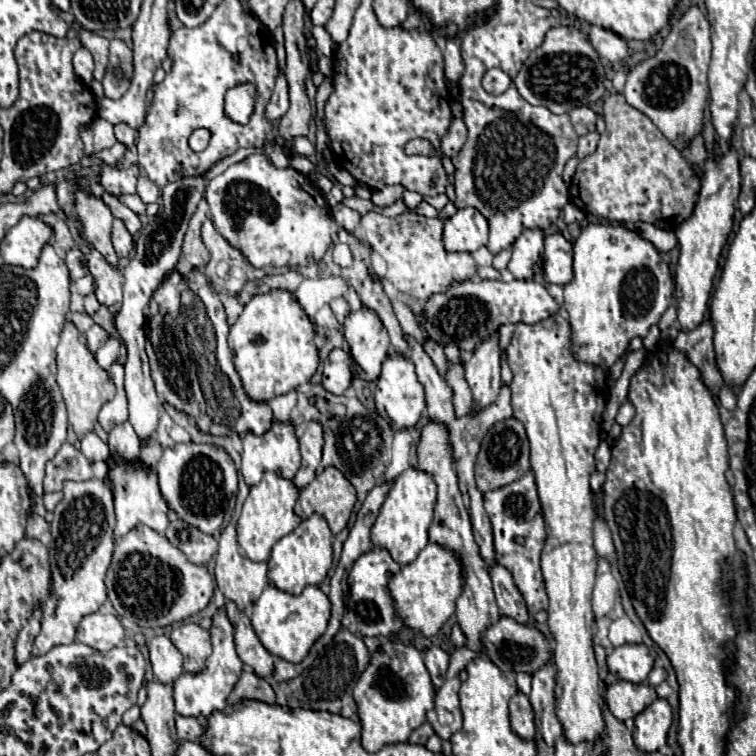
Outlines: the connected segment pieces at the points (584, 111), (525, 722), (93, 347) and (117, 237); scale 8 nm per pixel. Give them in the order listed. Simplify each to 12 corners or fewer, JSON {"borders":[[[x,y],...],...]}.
{"borders":[[[588,106],[570,112],[578,136],[594,132],[596,114]],[[526,694],[510,700],[512,730],[532,740],[534,710]],[[92,324],[86,332],[86,346],[94,354],[106,340],[108,332]],[[114,220],[112,244],[118,256],[128,256],[134,248],[132,236]]]}

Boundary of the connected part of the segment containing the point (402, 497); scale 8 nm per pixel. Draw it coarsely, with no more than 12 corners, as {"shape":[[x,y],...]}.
{"shape":[[418,468],[396,478],[372,544],[410,564],[428,544],[434,480]]}

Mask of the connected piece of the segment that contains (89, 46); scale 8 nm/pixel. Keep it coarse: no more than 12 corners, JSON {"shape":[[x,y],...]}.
{"shape":[[78,28],[78,40],[94,56],[94,78],[102,80],[108,64],[108,40]]}

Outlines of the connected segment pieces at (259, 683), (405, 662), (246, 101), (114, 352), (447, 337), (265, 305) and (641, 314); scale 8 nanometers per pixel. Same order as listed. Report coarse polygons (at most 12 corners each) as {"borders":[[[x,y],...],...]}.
{"borders":[[[242,672],[228,704],[242,698],[274,704],[270,682]],[[382,638],[354,686],[362,748],[406,742],[434,708],[422,652]],[[252,84],[226,94],[226,114],[246,124],[256,102]],[[110,340],[96,352],[96,362],[110,370],[120,352],[120,342]],[[464,280],[422,310],[438,344],[474,352],[560,304],[534,280]],[[292,292],[254,296],[230,326],[244,392],[310,382],[314,324]],[[588,224],[564,286],[570,350],[608,370],[674,302],[652,242]]]}

